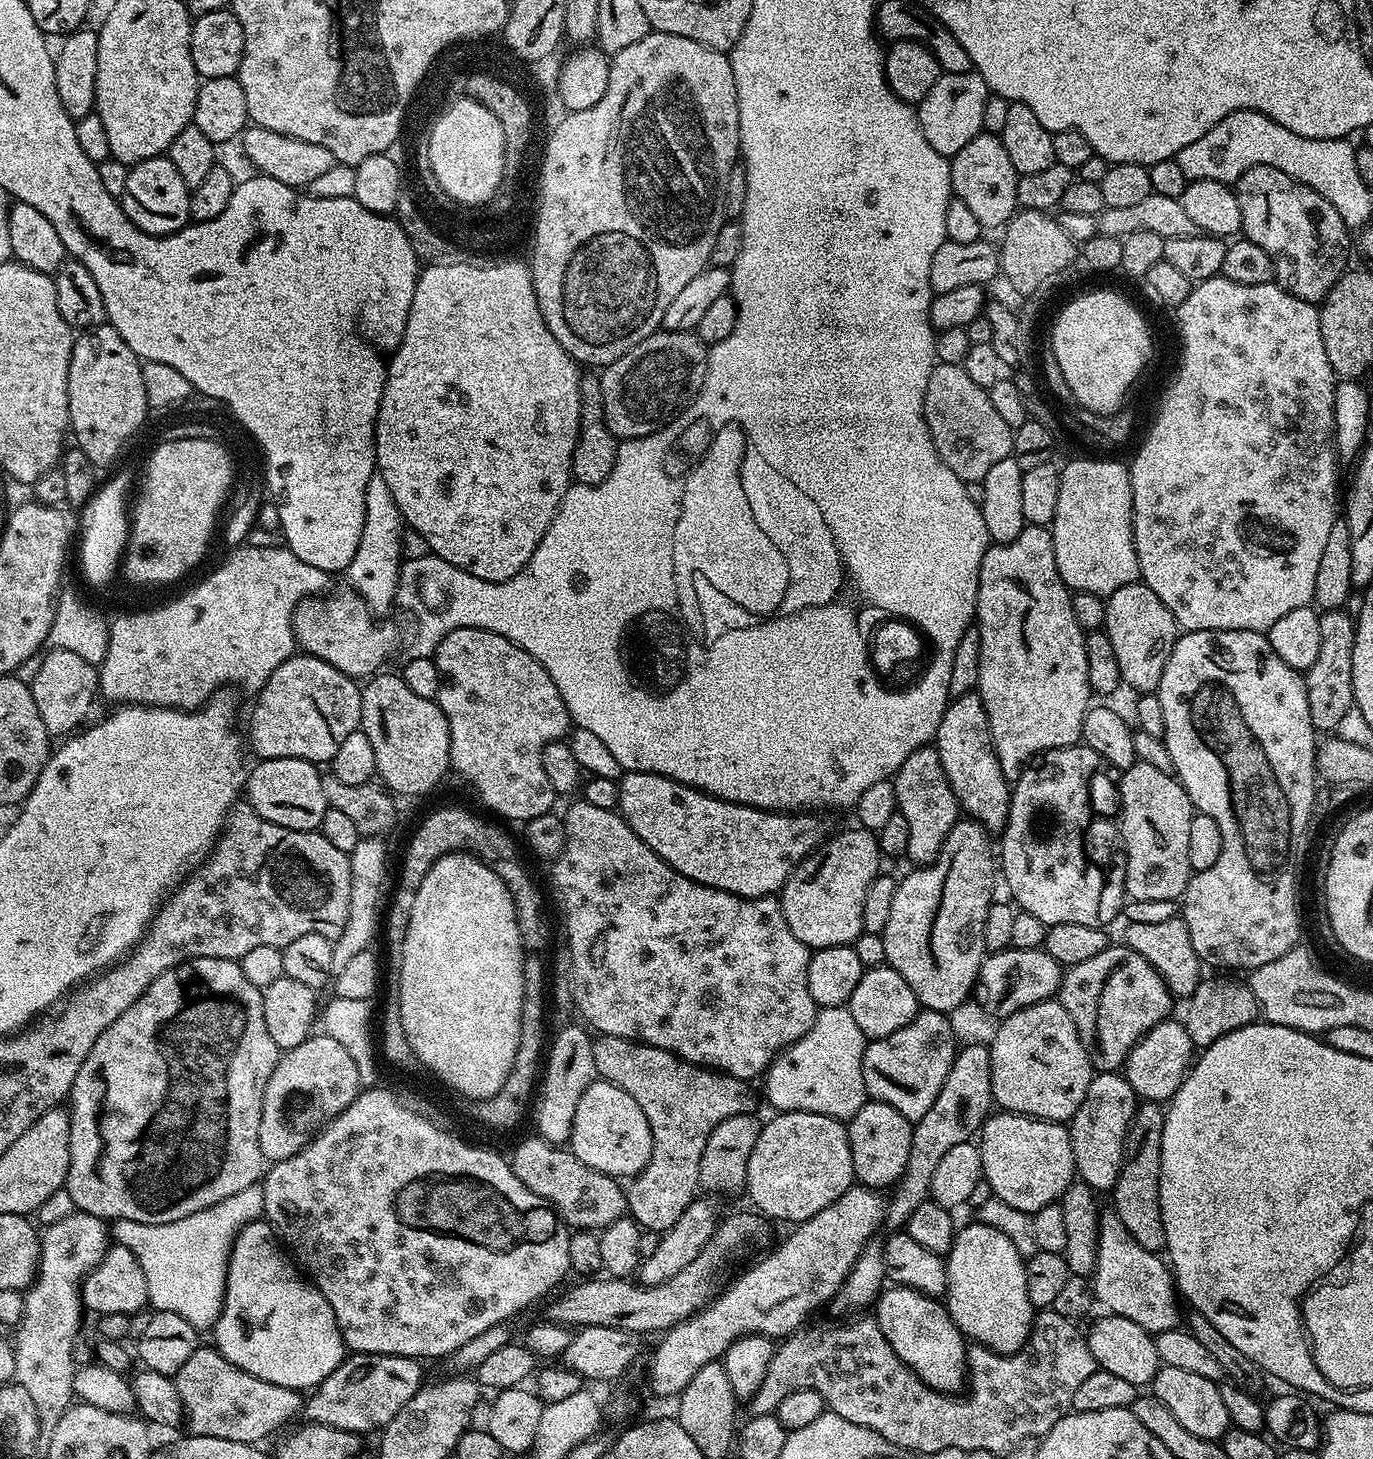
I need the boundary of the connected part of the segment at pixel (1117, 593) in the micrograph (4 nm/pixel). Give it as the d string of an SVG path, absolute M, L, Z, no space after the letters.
M1143 582L1127 584L1122 586L1122 590L1114 590L1112 596L1107 597L1104 605L1104 627L1103 631L1107 632L1110 642L1114 646L1114 654L1118 654L1118 666L1120 667L1120 679L1125 685L1128 684L1136 691L1136 694L1152 694L1160 687L1162 670L1166 666L1169 654L1174 650L1178 639L1178 629L1176 620L1170 614L1170 610L1146 586Z

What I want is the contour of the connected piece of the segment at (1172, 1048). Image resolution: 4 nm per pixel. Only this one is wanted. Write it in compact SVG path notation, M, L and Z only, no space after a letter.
M1169 1018L1154 1026L1128 1052L1122 1075L1128 1079L1137 1097L1144 1102L1168 1102L1180 1089L1194 1060L1194 1045L1179 1019Z

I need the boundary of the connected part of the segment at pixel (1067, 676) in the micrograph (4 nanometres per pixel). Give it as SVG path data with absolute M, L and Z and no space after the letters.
M1026 526L1022 530L1022 534L1018 534L1018 538L1014 538L1014 542L1009 544L993 543L986 550L980 567L980 585L976 591L976 614L974 617L975 627L980 630L980 680L978 691L988 715L988 729L992 735L992 745L996 748L996 757L1005 776L1009 778L1015 777L1021 771L1022 765L1028 762L1023 762L1023 760L1028 760L1031 756L1036 758L1048 752L1051 748L1069 748L1071 744L1081 743L1082 722L1090 707L1088 699L1093 699L1094 693L1088 681L1088 671L1086 670L1086 646L1084 645L1086 632L1085 629L1078 626L1078 622L1074 618L1072 598L1073 593L1064 585L1056 569L1054 542L1048 528Z

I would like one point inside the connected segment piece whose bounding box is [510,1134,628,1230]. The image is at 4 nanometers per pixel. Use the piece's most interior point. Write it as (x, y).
(585, 1199)

